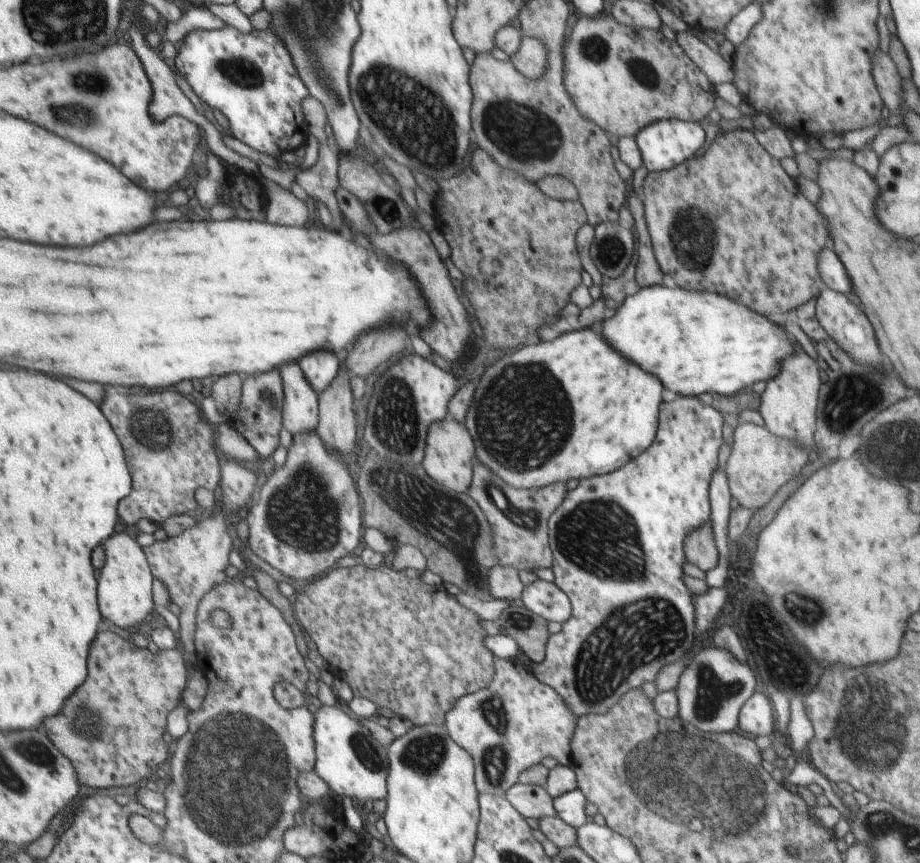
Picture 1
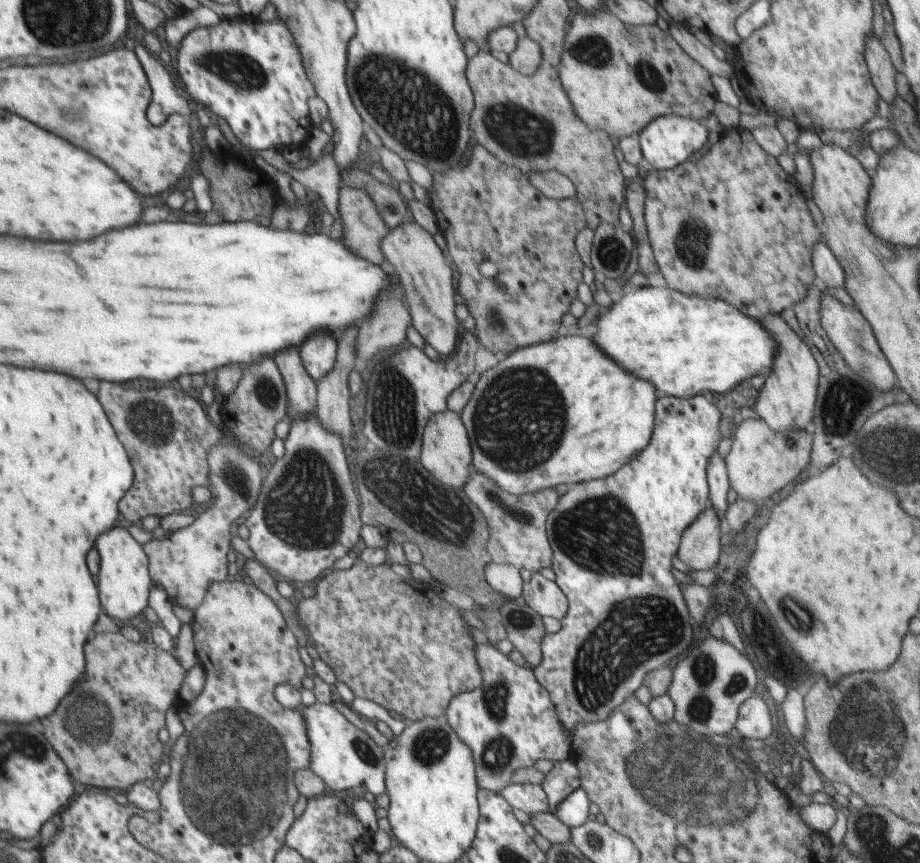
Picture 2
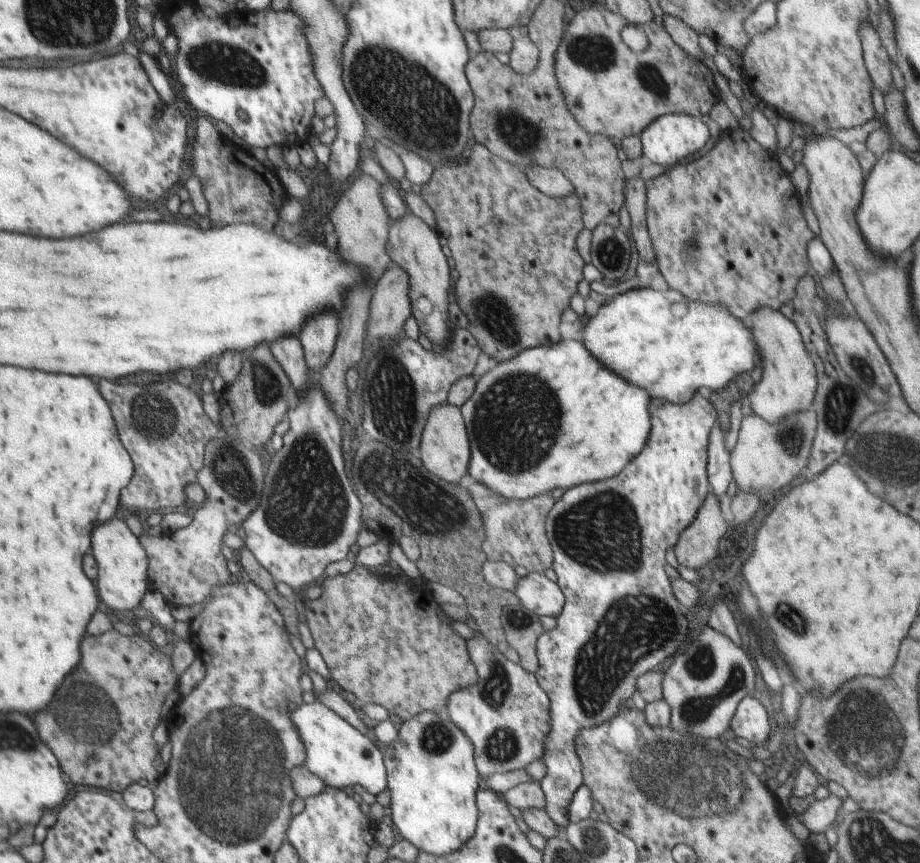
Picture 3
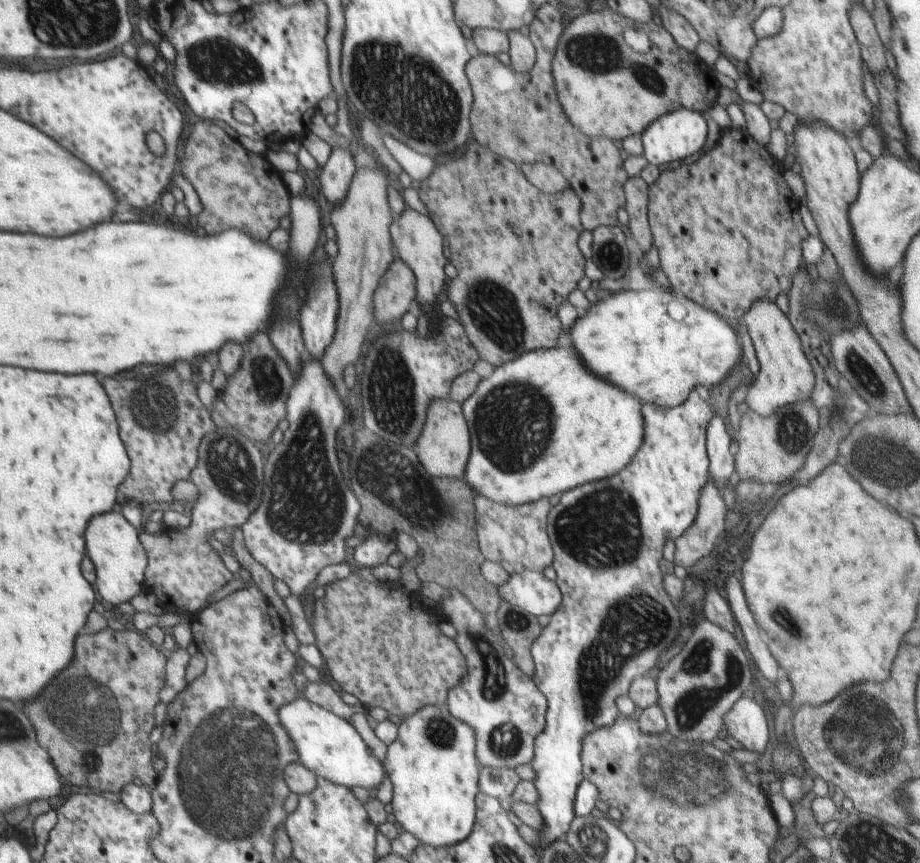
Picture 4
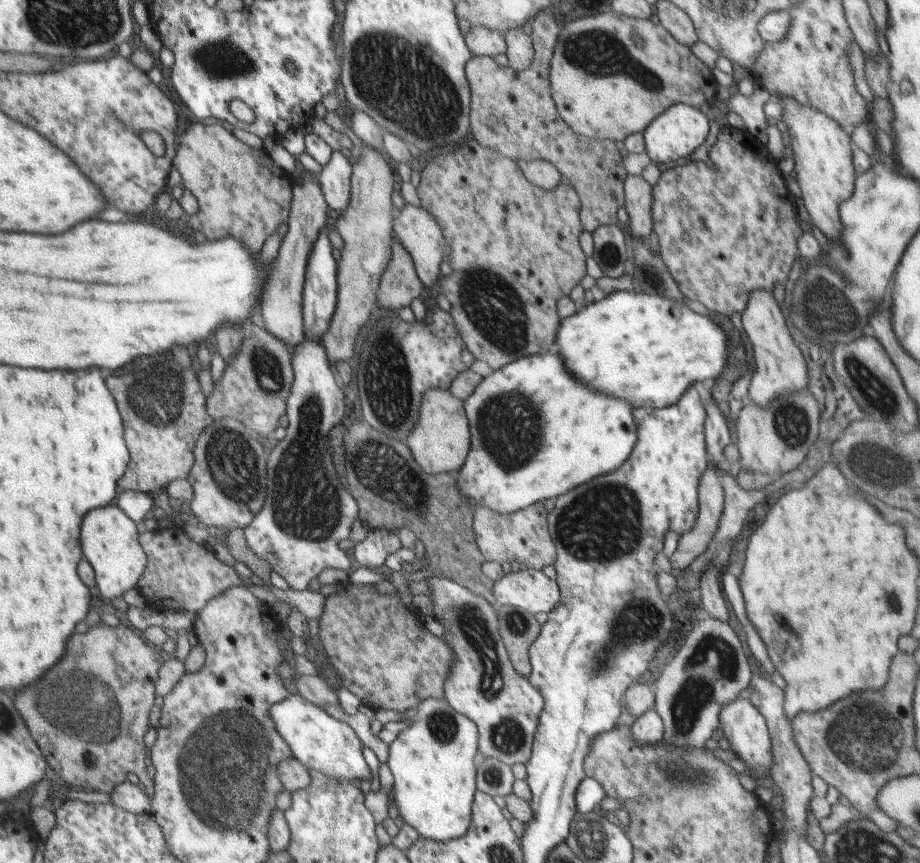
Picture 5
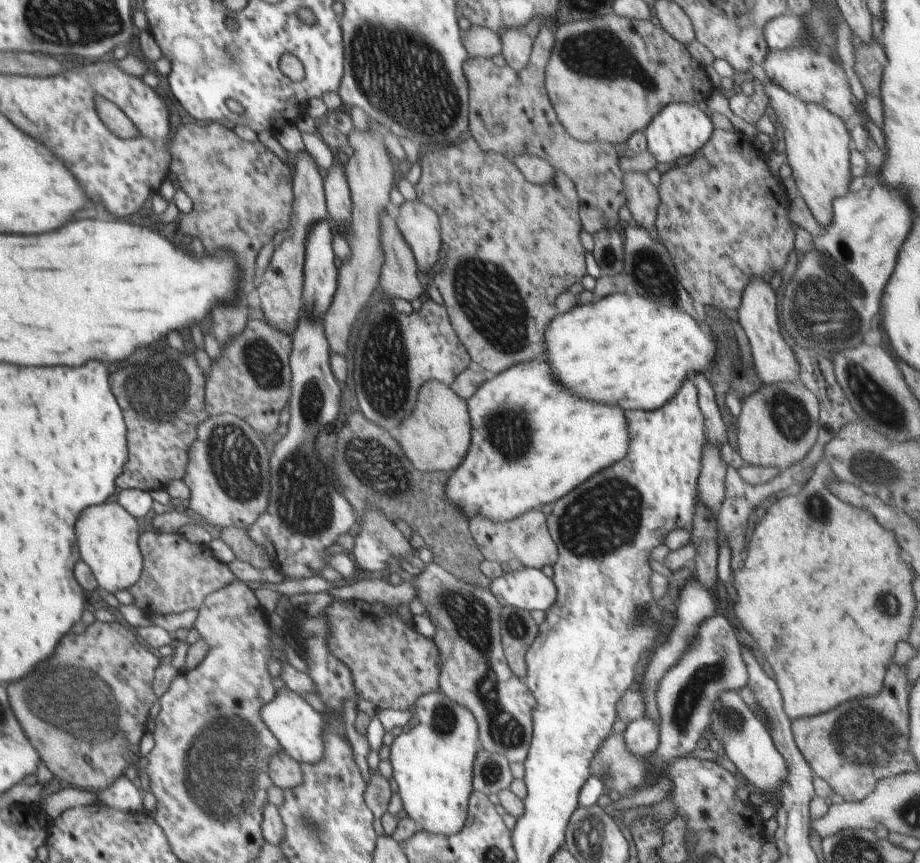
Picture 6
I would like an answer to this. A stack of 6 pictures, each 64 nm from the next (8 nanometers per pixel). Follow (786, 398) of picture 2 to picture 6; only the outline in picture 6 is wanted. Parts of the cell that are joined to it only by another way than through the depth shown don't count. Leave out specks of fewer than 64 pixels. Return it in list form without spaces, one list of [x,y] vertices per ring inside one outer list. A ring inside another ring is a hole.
[[[761,277],[749,279],[736,312],[738,323],[747,337],[752,354],[752,365],[760,382],[755,391],[762,389],[765,385],[799,380],[795,356],[791,352],[791,348],[783,342],[783,336],[779,334],[779,324],[777,324],[777,316],[775,316],[775,294],[773,294],[769,282],[764,281]]]

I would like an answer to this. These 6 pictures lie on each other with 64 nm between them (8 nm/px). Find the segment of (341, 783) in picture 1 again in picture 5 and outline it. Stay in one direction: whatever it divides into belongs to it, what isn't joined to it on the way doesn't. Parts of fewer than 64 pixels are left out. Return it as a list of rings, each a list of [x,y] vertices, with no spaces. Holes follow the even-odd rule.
[[[299,693],[291,694],[284,701],[270,708],[270,715],[283,740],[291,747],[297,760],[310,771],[318,770],[330,777],[345,780],[371,779],[361,755],[362,744],[349,724],[331,718],[312,701]]]

